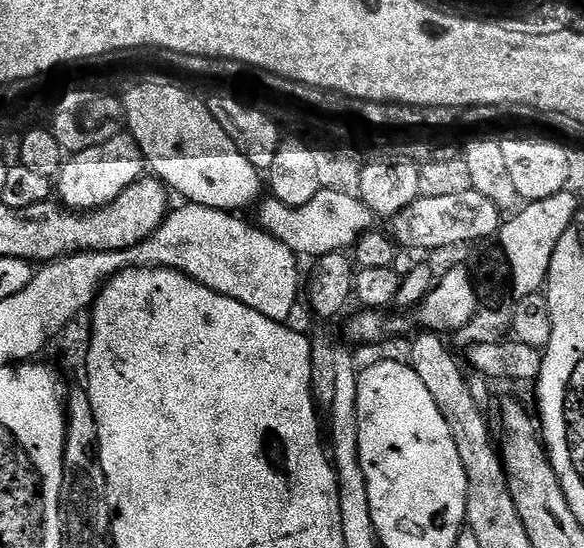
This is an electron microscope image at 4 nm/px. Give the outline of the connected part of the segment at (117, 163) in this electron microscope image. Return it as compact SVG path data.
M122 133L111 137L111 141L103 141L103 145L91 145L91 149L70 154L56 176L55 195L60 206L68 210L78 213L97 211L100 207L109 207L123 189L135 185L146 171L145 154L132 135Z

